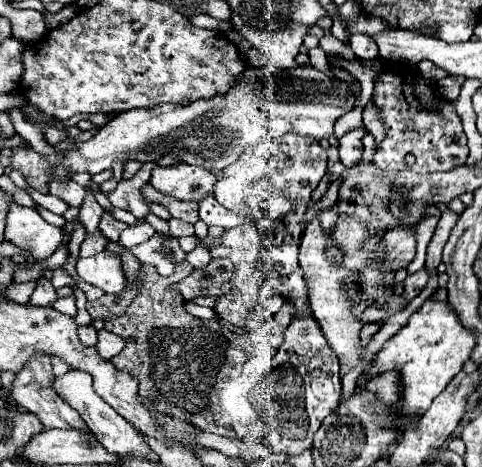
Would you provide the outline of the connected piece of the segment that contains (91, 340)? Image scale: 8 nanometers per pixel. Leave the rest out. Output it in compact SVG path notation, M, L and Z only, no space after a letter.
M83 326L83 328L79 328L79 338L85 346L95 346L97 344L97 330L93 326Z

